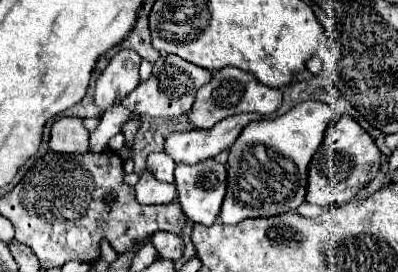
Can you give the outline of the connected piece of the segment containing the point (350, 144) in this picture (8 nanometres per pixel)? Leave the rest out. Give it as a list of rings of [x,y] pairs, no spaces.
[[[342,115],[328,127],[326,139],[310,163],[306,201],[322,207],[348,203],[364,185],[374,179],[380,169],[380,157],[382,153],[376,147],[374,139],[366,133],[366,129],[362,129],[350,115]]]

